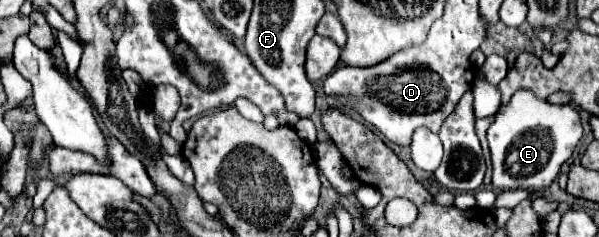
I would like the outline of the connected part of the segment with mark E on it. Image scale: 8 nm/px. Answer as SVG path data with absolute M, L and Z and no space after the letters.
M519 89L511 101L497 111L495 123L487 129L493 185L501 191L525 189L531 193L547 189L557 179L561 165L573 155L581 133L583 127L575 109L569 105L549 105L531 91Z

